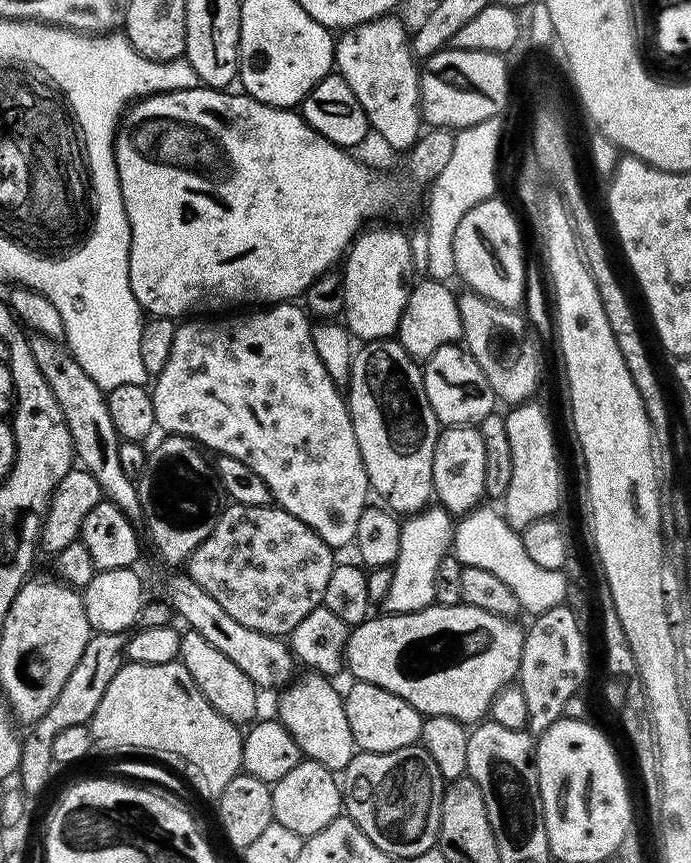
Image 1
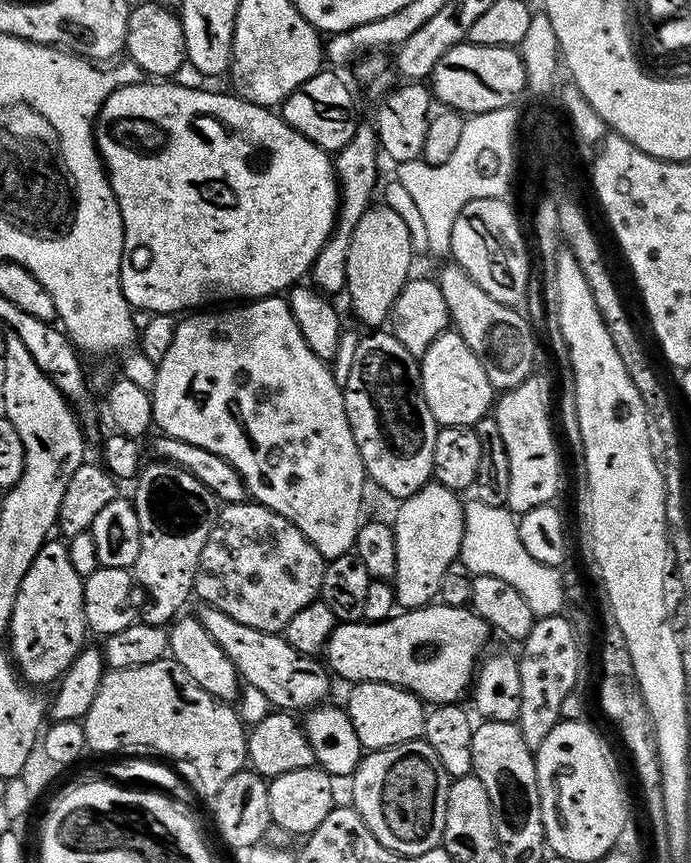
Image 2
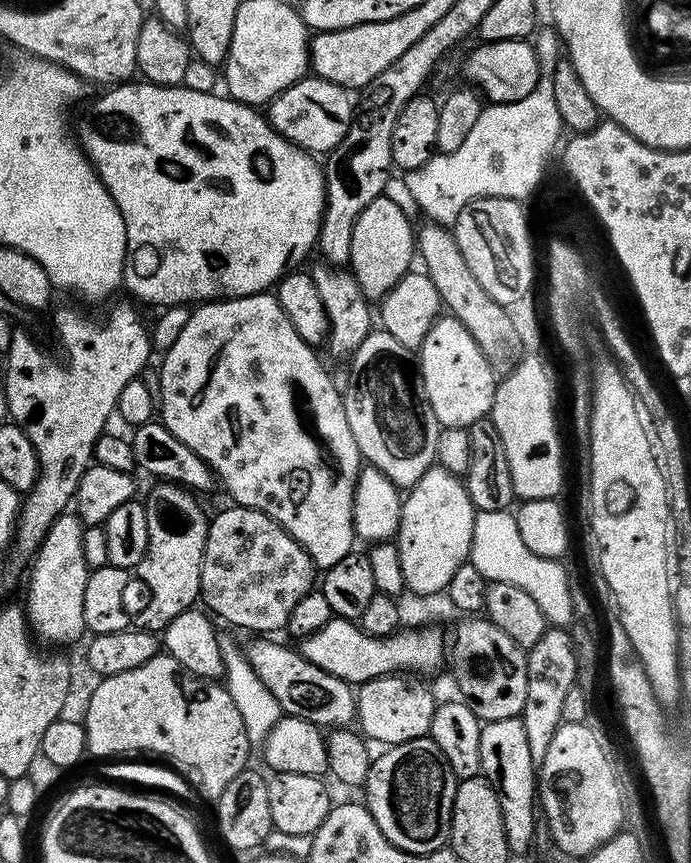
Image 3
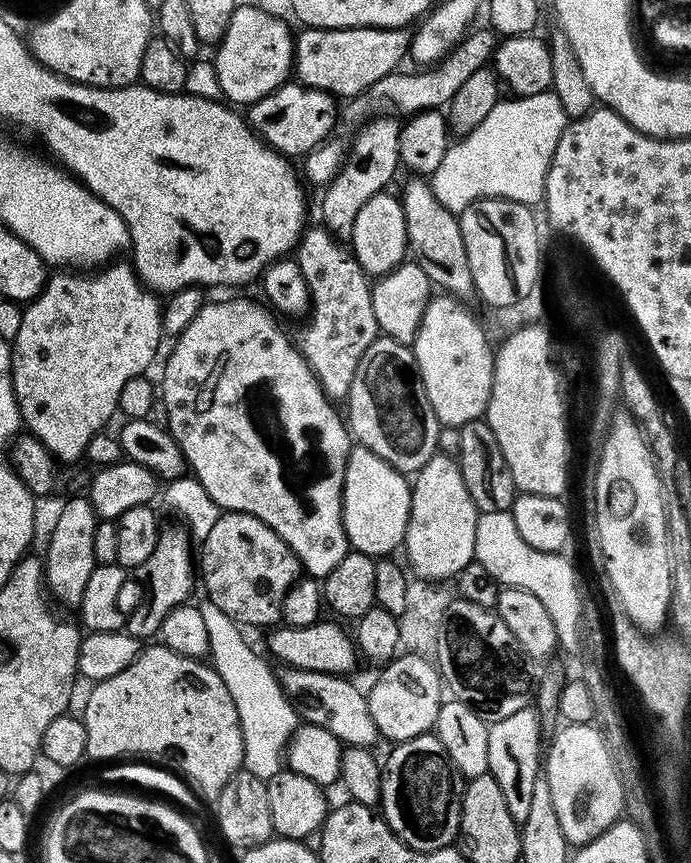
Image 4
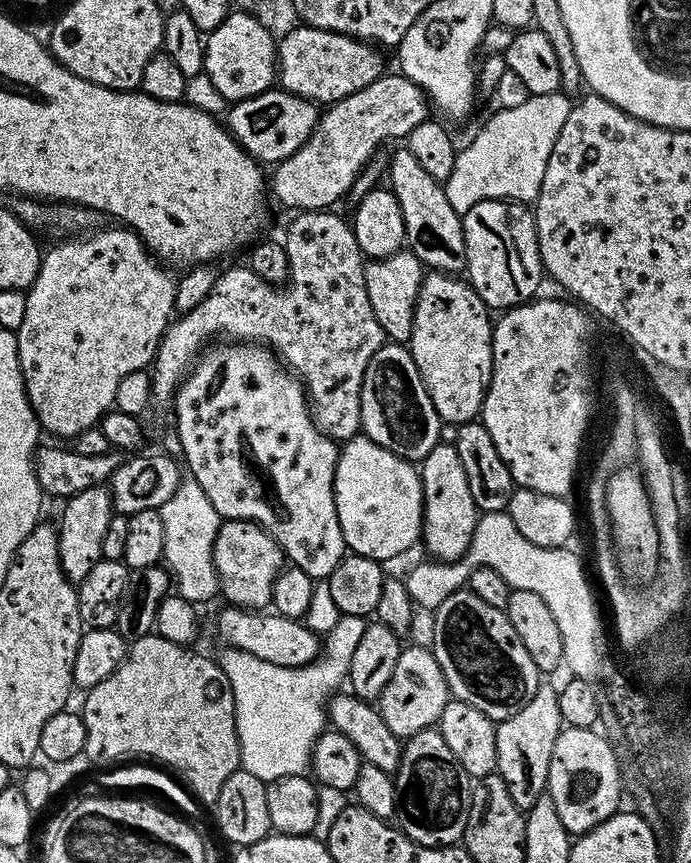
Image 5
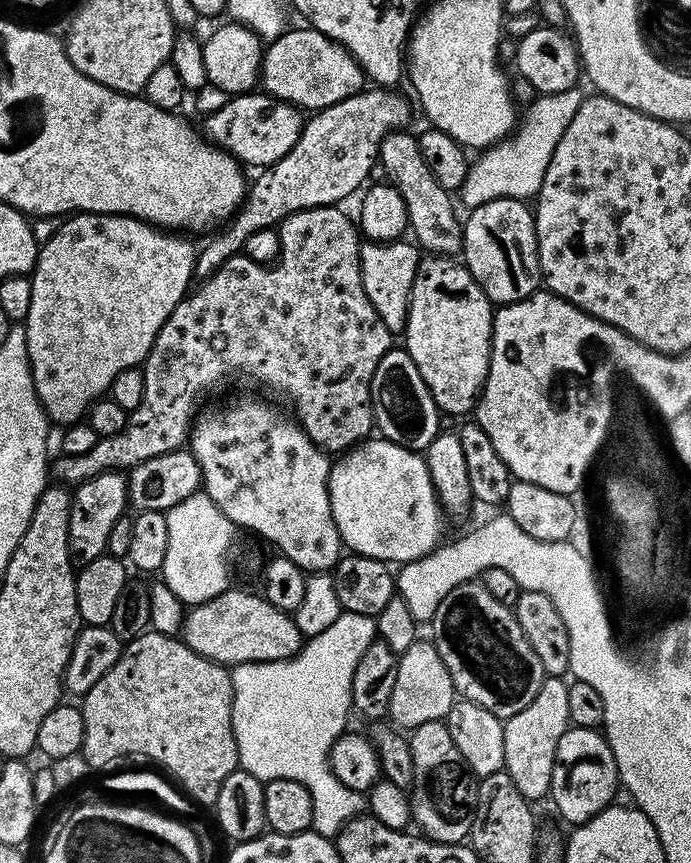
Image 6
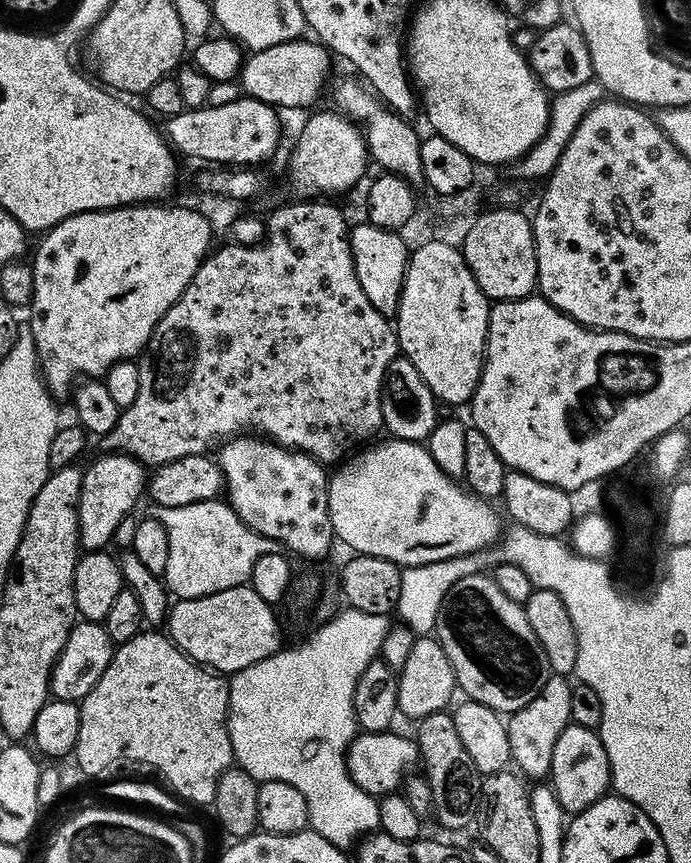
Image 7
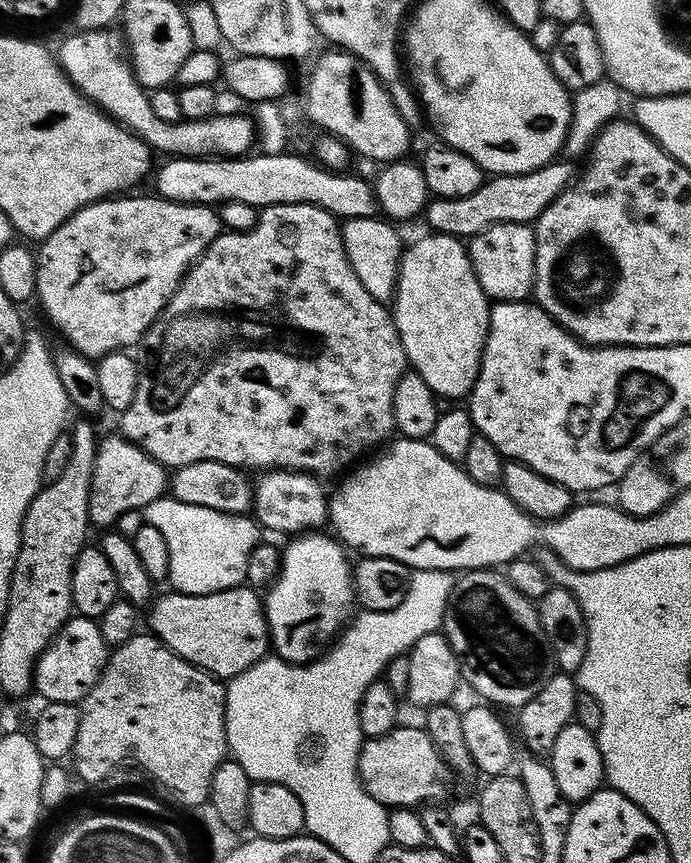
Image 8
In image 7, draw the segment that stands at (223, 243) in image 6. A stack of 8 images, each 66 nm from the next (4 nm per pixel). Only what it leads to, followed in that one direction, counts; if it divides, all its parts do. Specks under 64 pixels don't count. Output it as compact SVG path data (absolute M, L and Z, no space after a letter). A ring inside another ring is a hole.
M313 111L288 160L288 184L296 198L332 198L335 192L352 188L370 165L368 141L361 125L339 111Z

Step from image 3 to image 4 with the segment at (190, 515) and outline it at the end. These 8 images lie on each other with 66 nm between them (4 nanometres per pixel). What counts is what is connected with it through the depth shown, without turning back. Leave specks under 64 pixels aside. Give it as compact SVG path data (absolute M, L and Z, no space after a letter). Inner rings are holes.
M165 523L160 529L160 537L158 538L158 546L154 548L154 554L150 554L150 558L146 558L146 562L142 562L142 566L138 570L138 576L142 583L148 587L148 608L136 608L133 612L129 611L126 616L126 630L133 638L141 642L148 642L159 633L162 622L166 618L166 614L170 614L170 610L174 610L179 604L189 603L192 587L197 587L198 572L194 567L194 558L192 562L192 548L188 545L190 541L190 533L183 523L176 524Z

